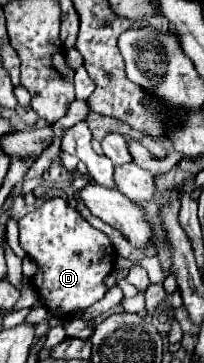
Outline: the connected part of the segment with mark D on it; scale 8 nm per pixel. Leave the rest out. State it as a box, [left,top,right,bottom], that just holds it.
[19,196,117,318]

